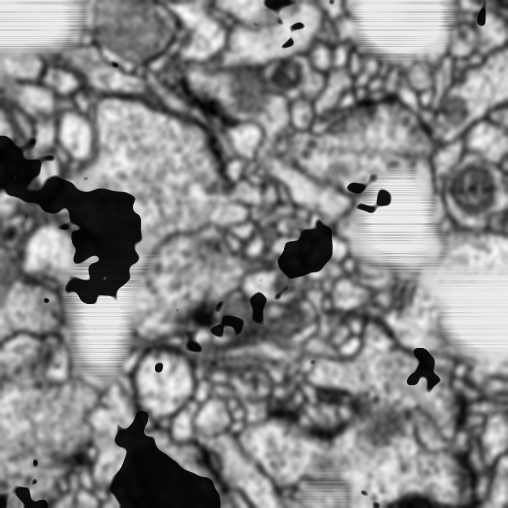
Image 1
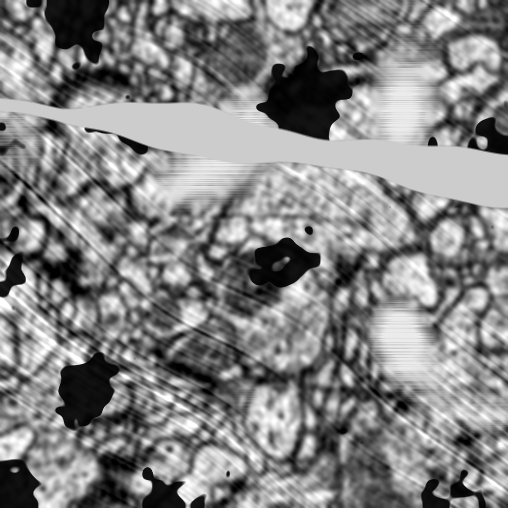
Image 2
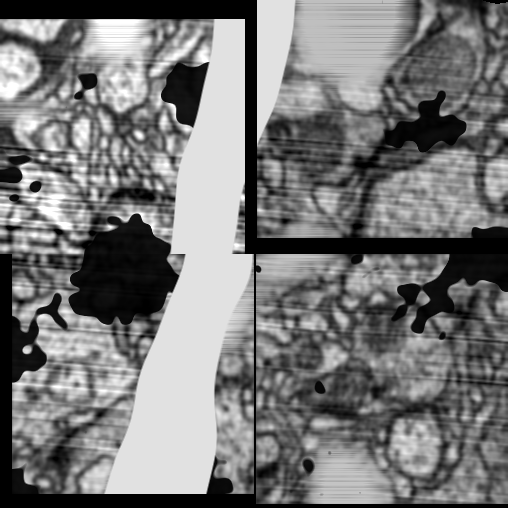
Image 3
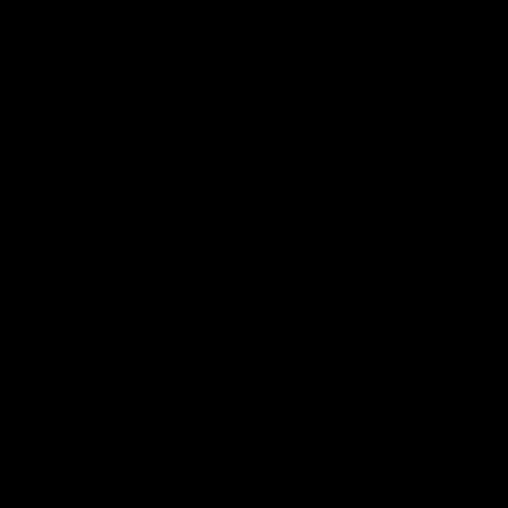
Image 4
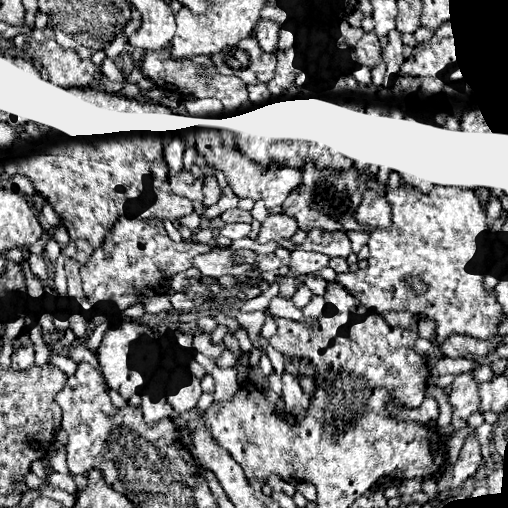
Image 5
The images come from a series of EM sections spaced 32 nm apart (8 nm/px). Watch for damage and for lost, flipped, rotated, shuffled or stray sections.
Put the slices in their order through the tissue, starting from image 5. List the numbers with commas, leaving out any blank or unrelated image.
5, 1, 3, 2

